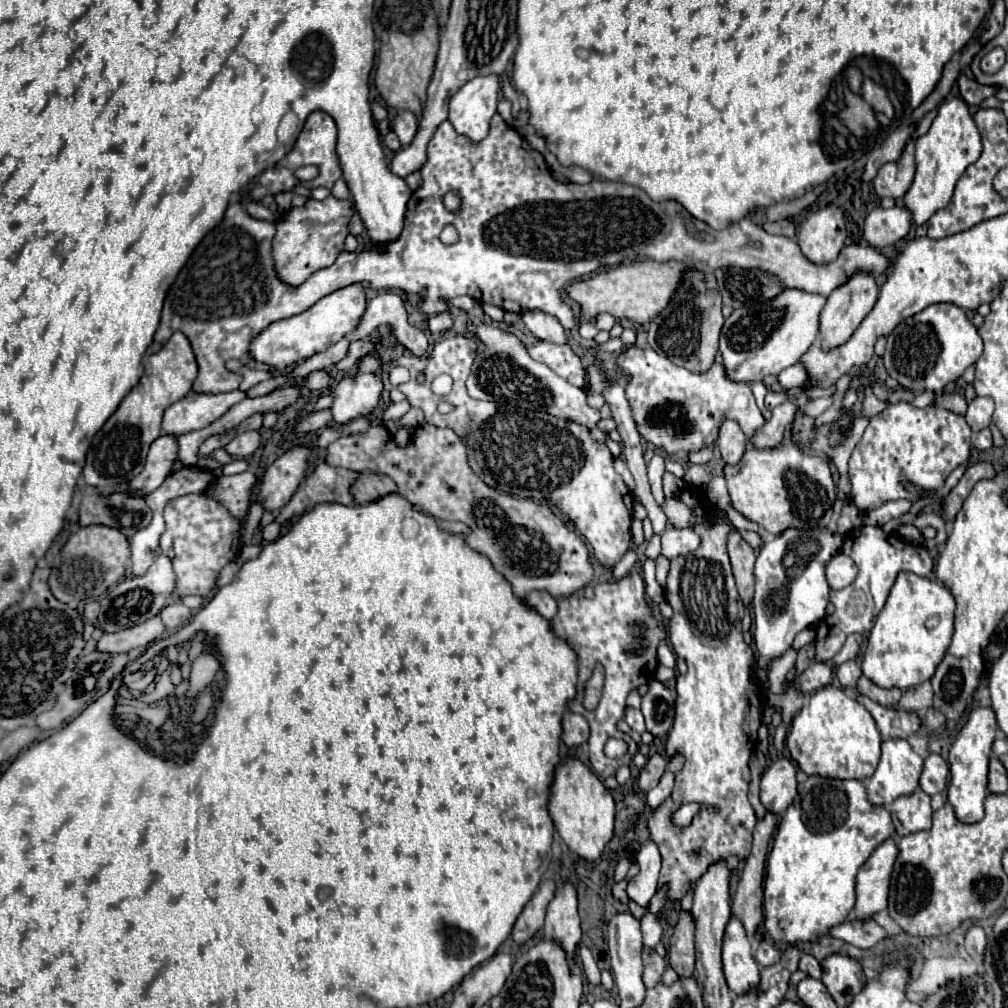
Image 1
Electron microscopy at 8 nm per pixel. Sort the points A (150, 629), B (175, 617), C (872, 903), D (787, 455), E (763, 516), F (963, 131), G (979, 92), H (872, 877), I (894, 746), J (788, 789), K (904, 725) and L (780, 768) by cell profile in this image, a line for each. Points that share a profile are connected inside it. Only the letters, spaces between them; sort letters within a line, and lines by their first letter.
A
B
C H
D E
F
G
I
J L
K

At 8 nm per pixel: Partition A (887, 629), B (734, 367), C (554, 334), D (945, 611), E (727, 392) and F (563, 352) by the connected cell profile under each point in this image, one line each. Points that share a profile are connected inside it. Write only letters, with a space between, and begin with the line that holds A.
A D
B
C
E
F

